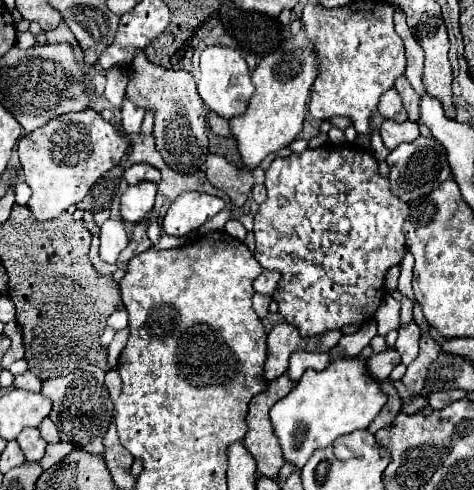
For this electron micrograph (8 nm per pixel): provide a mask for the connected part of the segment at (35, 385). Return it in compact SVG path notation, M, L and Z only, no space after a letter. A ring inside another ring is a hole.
M32 372L16 376L14 378L14 386L22 388L22 390L30 390L30 392L40 392L40 380Z

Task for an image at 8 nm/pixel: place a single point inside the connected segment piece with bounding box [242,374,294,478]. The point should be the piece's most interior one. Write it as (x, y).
(259, 440)

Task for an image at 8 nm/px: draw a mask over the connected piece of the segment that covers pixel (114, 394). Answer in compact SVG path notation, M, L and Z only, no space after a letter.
M110 370L110 372L106 374L106 380L104 380L104 386L106 386L106 390L108 390L108 394L110 394L112 402L116 402L116 400L118 400L118 396L120 396L120 390L122 390L122 382L120 382L120 374L118 374L116 370Z

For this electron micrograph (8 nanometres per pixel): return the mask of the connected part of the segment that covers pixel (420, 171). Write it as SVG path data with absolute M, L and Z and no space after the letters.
M418 136L410 144L400 144L398 148L394 148L388 154L386 164L390 166L390 174L388 174L390 190L402 202L412 202L416 198L428 196L434 188L440 188L440 184L450 178L450 166L446 160L446 150L434 138Z

